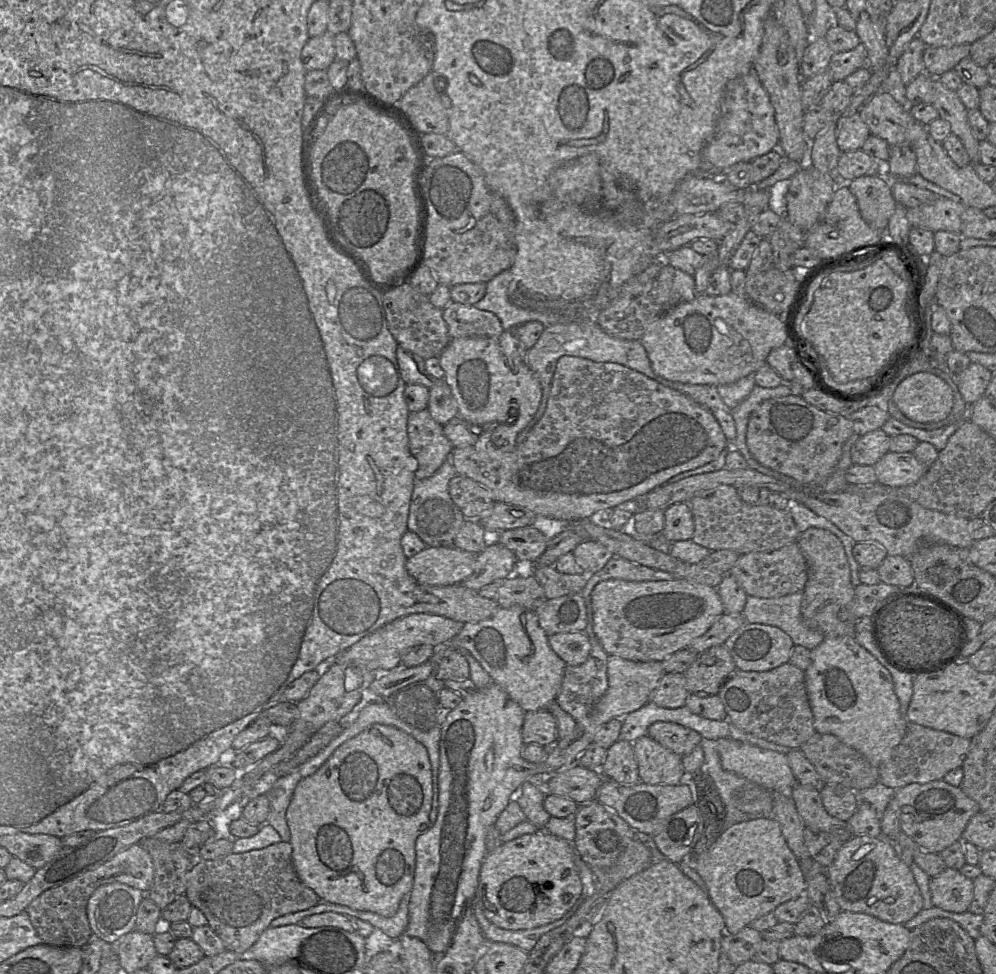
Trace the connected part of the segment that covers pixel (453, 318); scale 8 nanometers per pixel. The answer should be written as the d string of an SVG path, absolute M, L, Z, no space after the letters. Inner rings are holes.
M450 302L443 309L451 339L463 337L487 337L498 339L504 331L498 317L489 311L479 310L474 305Z

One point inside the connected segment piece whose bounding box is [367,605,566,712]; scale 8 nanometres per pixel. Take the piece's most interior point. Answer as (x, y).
(513, 649)

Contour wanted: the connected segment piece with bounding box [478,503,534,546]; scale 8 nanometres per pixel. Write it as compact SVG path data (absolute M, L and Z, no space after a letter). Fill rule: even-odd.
M495 503L493 508L478 520L486 530L484 541L487 546L497 542L497 534L499 532L531 526L534 516L523 507Z

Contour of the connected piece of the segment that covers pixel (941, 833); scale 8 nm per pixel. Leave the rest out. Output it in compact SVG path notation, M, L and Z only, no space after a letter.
M943 780L925 784L908 784L895 790L893 800L900 830L922 850L929 853L940 854L948 846L961 840L961 835L969 820L980 812L978 804L959 786L952 786Z

